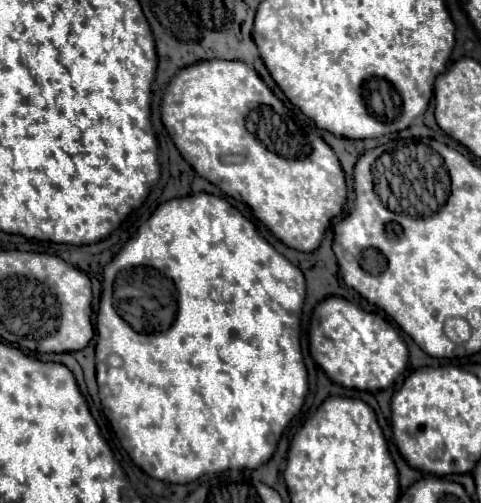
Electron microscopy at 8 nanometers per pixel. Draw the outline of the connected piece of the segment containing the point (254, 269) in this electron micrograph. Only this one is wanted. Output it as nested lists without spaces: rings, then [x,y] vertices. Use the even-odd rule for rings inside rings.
[[[190,194],[184,198],[172,198],[160,204],[152,216],[138,228],[136,236],[130,238],[122,250],[106,264],[102,280],[100,310],[96,316],[96,374],[100,400],[106,418],[112,424],[120,444],[128,452],[134,464],[138,464],[148,476],[170,482],[188,484],[204,474],[224,472],[224,470],[256,470],[266,464],[276,444],[288,426],[288,422],[298,414],[304,404],[308,382],[306,368],[300,352],[300,314],[306,298],[306,280],[298,266],[288,262],[280,252],[276,252],[256,230],[256,226],[238,212],[228,200],[214,194]]]

